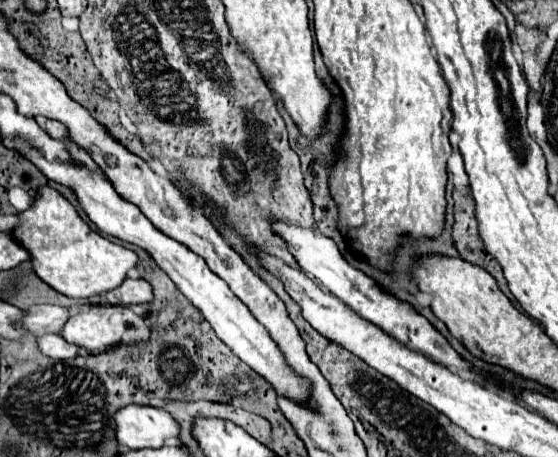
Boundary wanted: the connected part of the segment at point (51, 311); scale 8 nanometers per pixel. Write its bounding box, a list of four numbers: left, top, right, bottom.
[22,305,70,335]

